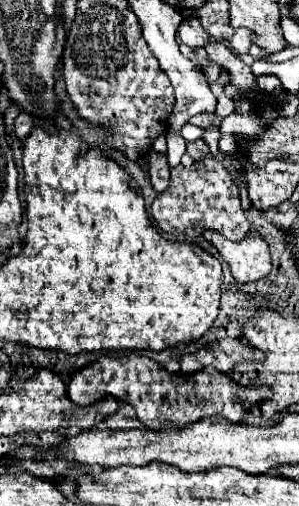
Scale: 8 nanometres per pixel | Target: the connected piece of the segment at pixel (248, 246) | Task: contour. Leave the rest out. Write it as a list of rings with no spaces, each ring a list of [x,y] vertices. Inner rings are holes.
[[[205,231],[203,237],[225,259],[225,263],[229,265],[231,275],[237,283],[251,283],[251,281],[259,281],[269,275],[271,259],[269,259],[269,249],[267,249],[267,243],[263,241],[263,237],[247,235],[239,243],[225,239],[217,231]]]

